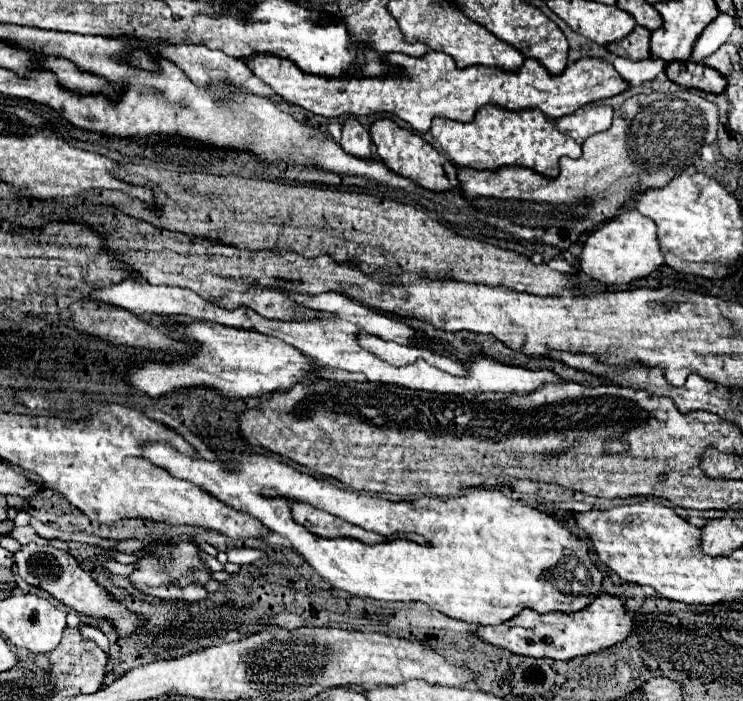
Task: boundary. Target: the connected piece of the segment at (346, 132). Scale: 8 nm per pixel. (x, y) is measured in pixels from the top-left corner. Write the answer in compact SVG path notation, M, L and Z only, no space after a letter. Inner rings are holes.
M346 120L344 128L342 128L342 142L340 146L352 154L352 156L358 156L362 160L368 160L372 156L372 140L370 140L370 134L368 130L356 122L356 120Z

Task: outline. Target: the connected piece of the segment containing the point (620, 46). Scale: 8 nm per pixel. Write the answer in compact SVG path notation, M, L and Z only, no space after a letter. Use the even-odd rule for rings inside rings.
M636 26L626 38L608 44L608 50L616 56L628 58L628 60L644 60L650 58L650 30Z

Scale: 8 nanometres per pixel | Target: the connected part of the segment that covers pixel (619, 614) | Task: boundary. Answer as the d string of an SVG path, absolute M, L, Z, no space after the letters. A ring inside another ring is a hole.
M600 594L596 600L574 614L536 614L534 610L522 610L508 622L500 626L480 626L478 636L490 644L508 648L514 654L532 656L532 658L552 658L552 660L572 660L576 656L586 656L612 648L614 644L624 642L634 630L634 618L628 614L624 602L612 594Z

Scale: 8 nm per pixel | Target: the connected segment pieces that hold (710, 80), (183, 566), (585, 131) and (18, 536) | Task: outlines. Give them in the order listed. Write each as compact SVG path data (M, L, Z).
M670 62L666 66L666 76L686 88L696 88L712 94L722 94L726 88L726 80L714 68L694 64L694 62Z
M182 540L174 546L148 546L154 554L136 562L136 570L130 574L134 584L148 586L202 586L210 580L208 568L198 558L198 546L190 540Z
M588 104L580 108L578 114L570 114L556 120L556 128L562 134L572 136L578 144L582 144L588 136L604 132L612 124L612 114L614 114L612 106Z
M29 525L24 527L15 527L9 536L15 540L18 540L18 542L20 542L22 545L30 542L34 542L39 546L46 546L50 544L48 539L38 536L35 530Z

